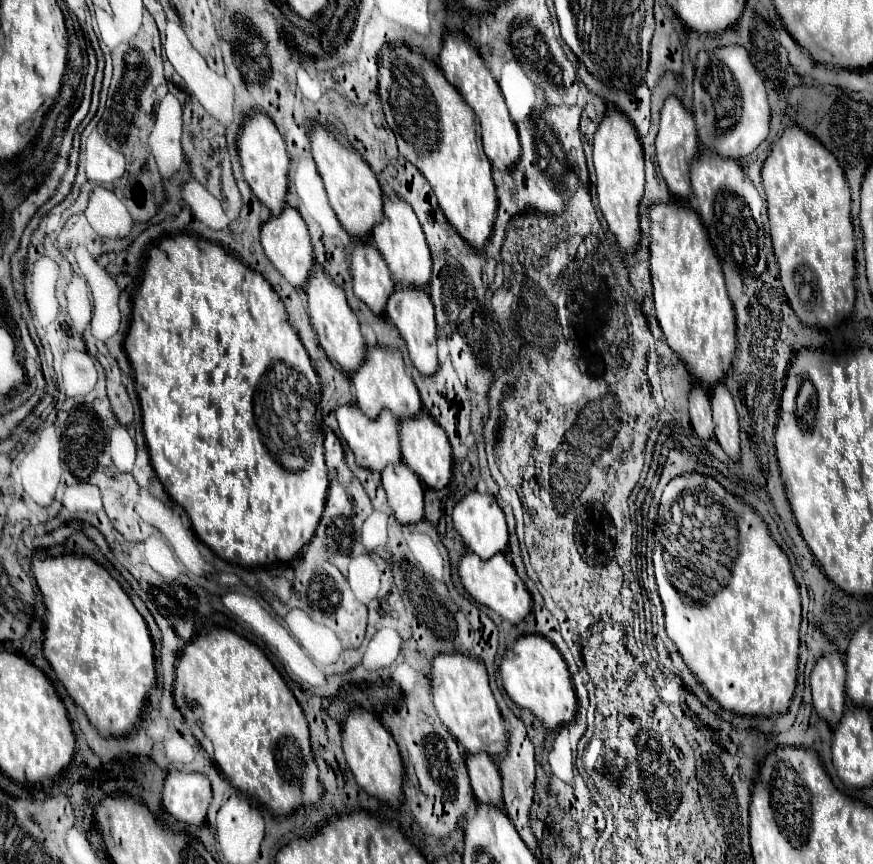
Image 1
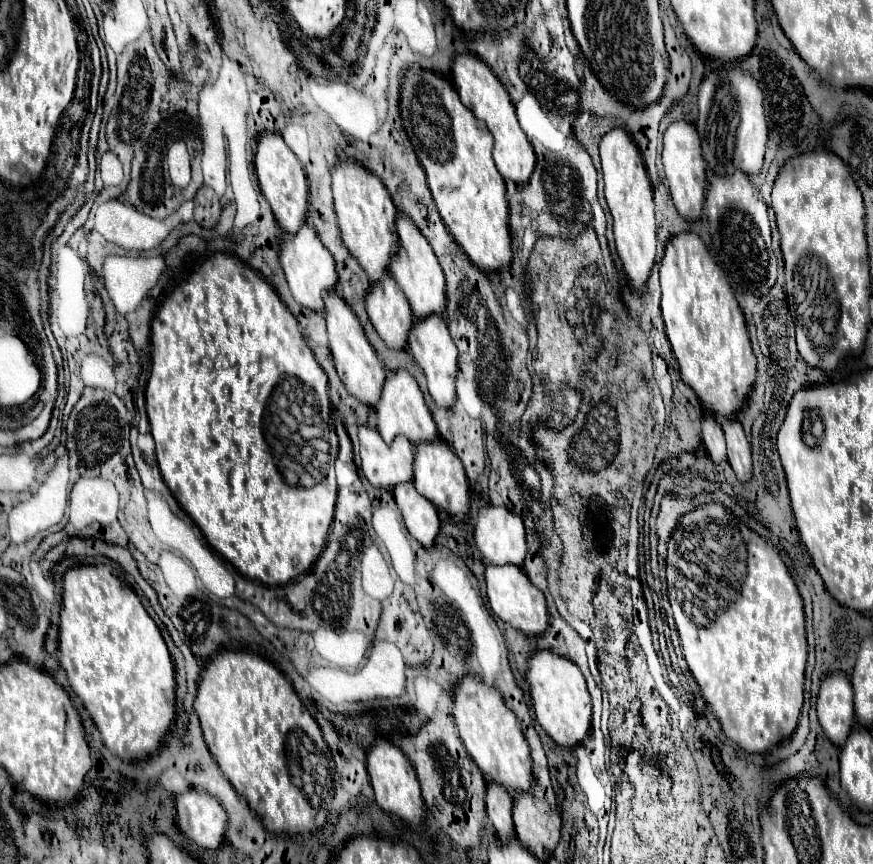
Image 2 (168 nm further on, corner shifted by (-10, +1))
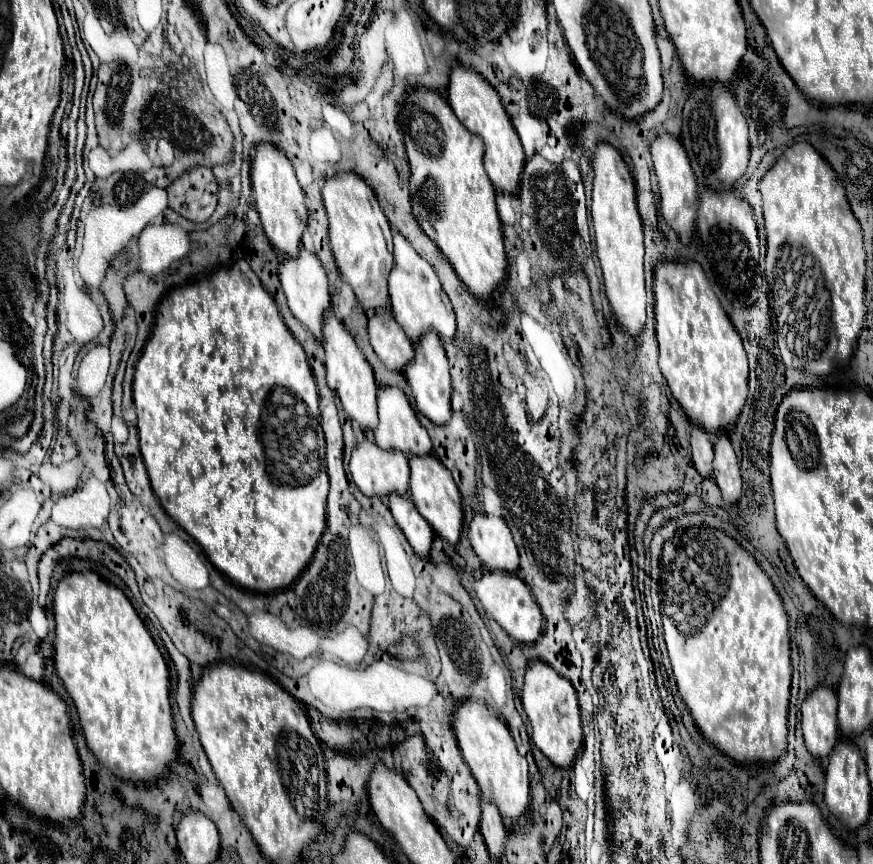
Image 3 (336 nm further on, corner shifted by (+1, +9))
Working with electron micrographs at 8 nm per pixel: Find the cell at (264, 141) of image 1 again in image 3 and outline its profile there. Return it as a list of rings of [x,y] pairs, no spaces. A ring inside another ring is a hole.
[[[260,143],[256,147],[256,155],[252,159],[252,191],[254,191],[254,205],[260,213],[260,221],[264,227],[264,233],[272,247],[286,257],[296,257],[304,225],[308,223],[308,207],[304,203],[304,191],[298,185],[296,173],[292,163],[286,159],[286,155],[276,149],[270,143]]]

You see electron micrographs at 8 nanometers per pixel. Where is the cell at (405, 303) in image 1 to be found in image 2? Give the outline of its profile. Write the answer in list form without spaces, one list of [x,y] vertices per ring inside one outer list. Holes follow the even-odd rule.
[[[435,313],[435,315],[427,315],[427,319],[423,317],[423,321],[415,321],[411,327],[411,333],[409,333],[409,349],[427,377],[427,387],[429,387],[433,401],[439,407],[451,407],[455,401],[457,349],[455,349],[455,343],[451,341],[451,335],[449,335],[449,329],[447,329],[443,317]]]

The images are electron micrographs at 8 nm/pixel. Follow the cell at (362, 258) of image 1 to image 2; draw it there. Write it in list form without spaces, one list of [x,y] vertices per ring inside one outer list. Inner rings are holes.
[[[391,273],[371,283],[365,297],[369,321],[375,325],[389,349],[407,347],[407,333],[413,323],[413,313],[405,293],[397,287]]]

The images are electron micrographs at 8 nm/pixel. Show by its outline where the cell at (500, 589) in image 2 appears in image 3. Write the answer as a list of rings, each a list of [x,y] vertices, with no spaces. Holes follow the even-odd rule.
[[[484,573],[482,579],[474,583],[474,589],[484,611],[510,635],[514,643],[532,645],[538,641],[544,617],[540,615],[540,607],[536,605],[532,591],[528,589],[528,585],[524,585],[524,581],[520,581],[520,577],[510,573]]]

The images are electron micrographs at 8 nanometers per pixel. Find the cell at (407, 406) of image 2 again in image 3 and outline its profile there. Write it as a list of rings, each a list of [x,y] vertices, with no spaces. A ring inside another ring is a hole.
[[[398,387],[380,389],[380,393],[378,393],[378,417],[380,417],[380,423],[374,429],[374,441],[376,441],[376,445],[380,445],[380,449],[400,451],[406,457],[412,457],[412,455],[422,457],[422,455],[432,453],[432,441],[430,441],[426,429],[420,425],[414,409],[408,403],[408,397]]]

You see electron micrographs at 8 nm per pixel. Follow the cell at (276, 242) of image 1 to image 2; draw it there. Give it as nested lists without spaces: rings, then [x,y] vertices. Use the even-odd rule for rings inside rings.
[[[303,223],[297,233],[283,233],[281,249],[279,249],[279,263],[283,265],[289,289],[295,297],[297,303],[313,309],[313,311],[323,311],[323,291],[333,289],[337,283],[337,273],[335,273],[335,263],[331,253],[323,247],[319,241],[319,235],[311,225]]]

